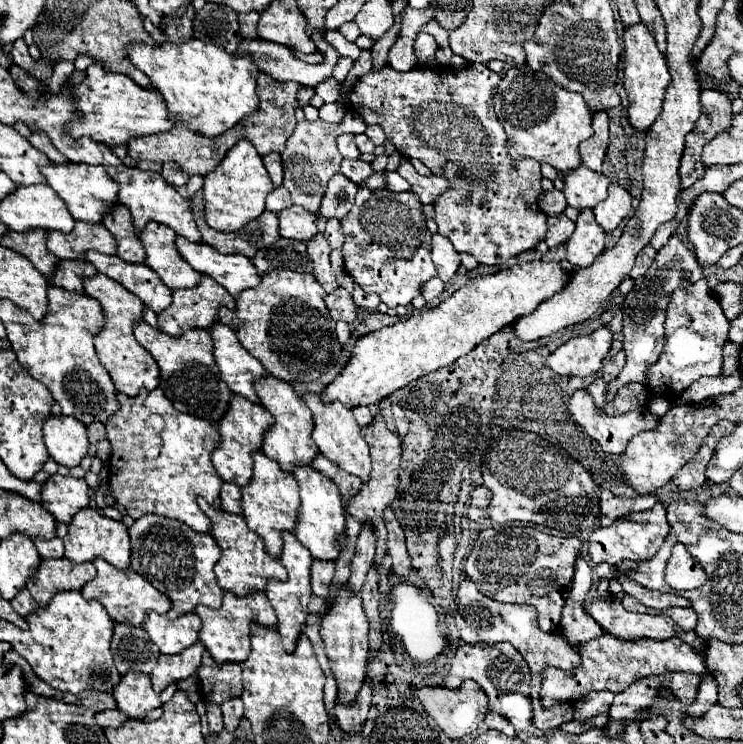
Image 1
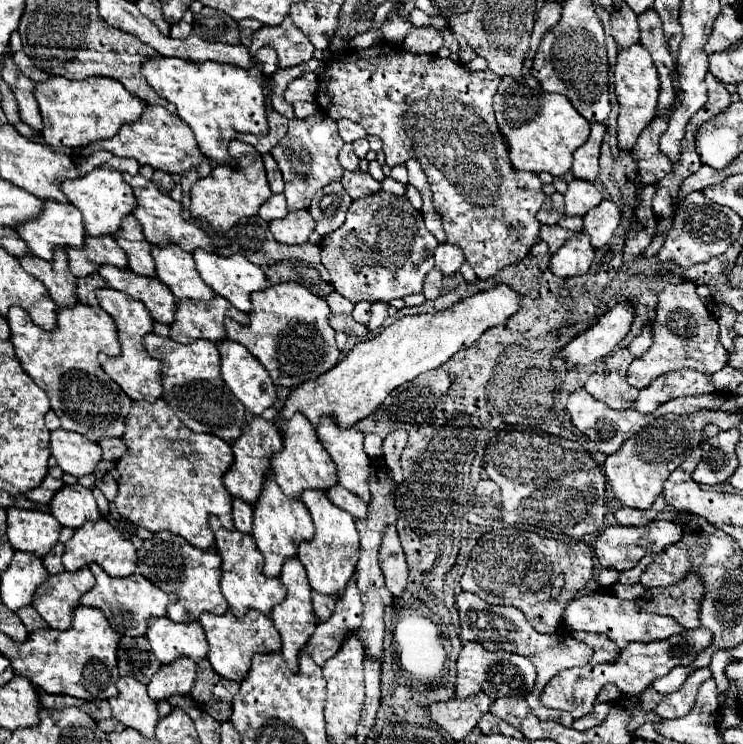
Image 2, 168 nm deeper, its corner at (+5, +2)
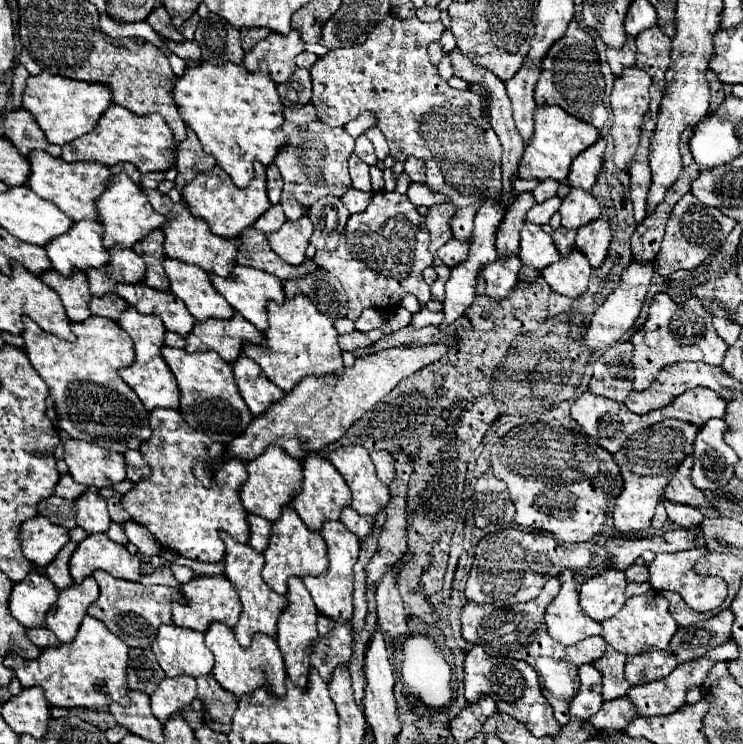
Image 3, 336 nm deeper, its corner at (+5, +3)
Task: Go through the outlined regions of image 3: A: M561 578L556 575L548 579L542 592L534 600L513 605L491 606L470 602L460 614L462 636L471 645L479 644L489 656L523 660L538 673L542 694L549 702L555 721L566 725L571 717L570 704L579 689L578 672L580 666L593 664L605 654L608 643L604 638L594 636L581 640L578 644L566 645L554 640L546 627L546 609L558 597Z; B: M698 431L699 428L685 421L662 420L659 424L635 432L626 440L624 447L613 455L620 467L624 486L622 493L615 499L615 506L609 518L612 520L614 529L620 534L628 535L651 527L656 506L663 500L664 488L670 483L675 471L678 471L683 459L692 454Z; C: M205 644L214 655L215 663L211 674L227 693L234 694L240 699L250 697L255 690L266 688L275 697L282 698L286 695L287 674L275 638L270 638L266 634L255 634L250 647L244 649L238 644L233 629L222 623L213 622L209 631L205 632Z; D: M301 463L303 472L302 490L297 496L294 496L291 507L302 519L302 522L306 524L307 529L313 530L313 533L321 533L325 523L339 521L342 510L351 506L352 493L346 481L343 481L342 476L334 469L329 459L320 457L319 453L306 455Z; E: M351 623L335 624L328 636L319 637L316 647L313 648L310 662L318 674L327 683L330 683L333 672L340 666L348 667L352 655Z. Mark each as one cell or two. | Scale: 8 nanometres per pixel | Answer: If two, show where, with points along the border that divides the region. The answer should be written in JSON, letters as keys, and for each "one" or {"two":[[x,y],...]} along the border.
{"A":"one","B":"one","C":"one","D":"one","E":"one"}

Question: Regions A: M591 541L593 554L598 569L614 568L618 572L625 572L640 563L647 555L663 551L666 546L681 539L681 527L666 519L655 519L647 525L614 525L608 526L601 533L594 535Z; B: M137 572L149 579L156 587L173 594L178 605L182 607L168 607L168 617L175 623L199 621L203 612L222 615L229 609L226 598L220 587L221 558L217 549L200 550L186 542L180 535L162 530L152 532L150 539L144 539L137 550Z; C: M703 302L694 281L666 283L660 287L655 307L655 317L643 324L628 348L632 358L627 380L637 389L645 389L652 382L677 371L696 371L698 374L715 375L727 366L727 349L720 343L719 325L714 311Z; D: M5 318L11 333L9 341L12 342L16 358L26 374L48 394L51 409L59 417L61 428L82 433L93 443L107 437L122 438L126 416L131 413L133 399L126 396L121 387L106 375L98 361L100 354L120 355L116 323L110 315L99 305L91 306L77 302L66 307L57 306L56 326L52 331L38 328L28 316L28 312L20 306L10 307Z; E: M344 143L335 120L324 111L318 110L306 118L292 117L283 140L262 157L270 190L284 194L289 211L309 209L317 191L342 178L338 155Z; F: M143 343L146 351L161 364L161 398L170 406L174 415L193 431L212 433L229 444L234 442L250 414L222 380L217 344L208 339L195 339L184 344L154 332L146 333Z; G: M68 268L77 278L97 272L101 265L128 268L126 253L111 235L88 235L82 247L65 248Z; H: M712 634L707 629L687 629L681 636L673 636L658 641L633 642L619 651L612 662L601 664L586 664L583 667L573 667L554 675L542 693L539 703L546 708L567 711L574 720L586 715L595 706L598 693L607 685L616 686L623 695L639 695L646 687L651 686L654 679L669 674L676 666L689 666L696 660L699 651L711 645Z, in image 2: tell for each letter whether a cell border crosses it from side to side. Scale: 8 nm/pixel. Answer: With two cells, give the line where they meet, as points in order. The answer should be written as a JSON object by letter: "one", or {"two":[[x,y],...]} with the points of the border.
{"A":"one","B":"one","C":{"two":[[651,321],[653,341],[649,349],[635,360]]},"D":"one","E":{"two":[[270,152],[281,174],[284,184],[283,192]]},"F":"one","G":"one","H":"one"}

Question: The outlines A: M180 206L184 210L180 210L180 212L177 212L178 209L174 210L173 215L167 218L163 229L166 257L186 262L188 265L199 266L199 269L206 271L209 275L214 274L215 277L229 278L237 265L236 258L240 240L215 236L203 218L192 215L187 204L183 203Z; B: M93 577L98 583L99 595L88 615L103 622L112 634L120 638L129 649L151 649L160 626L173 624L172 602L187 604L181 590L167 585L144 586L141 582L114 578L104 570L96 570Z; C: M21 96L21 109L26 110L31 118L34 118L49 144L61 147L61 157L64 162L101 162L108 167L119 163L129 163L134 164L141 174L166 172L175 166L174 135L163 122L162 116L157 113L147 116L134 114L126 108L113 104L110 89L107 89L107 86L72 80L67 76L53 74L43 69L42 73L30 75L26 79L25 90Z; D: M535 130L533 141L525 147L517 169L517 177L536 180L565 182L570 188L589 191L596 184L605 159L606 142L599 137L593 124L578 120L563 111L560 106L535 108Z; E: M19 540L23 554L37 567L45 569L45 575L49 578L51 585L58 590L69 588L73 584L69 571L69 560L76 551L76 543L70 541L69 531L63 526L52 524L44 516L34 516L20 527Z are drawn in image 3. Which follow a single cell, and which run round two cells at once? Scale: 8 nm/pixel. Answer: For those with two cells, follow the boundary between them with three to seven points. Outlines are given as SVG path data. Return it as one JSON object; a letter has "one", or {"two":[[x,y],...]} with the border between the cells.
{"A":"one","B":"one","C":{"two":[[113,104],[98,117],[95,126],[89,132],[83,133],[79,137],[60,146]]},"D":{"two":[[599,137],[571,162],[565,181]]},"E":{"two":[[69,540],[56,555],[44,568]]}}

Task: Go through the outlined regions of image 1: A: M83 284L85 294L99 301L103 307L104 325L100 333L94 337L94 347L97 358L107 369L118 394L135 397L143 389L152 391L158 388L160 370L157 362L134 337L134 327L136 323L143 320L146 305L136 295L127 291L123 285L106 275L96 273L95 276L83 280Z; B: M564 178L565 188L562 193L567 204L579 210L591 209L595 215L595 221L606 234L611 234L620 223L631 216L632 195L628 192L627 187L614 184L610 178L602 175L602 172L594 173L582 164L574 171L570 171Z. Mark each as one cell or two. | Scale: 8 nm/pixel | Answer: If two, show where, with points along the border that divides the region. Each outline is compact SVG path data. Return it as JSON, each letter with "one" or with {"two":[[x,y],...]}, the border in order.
{"A":"one","B":{"two":[[612,182],[607,187],[606,197],[591,209]]}}

